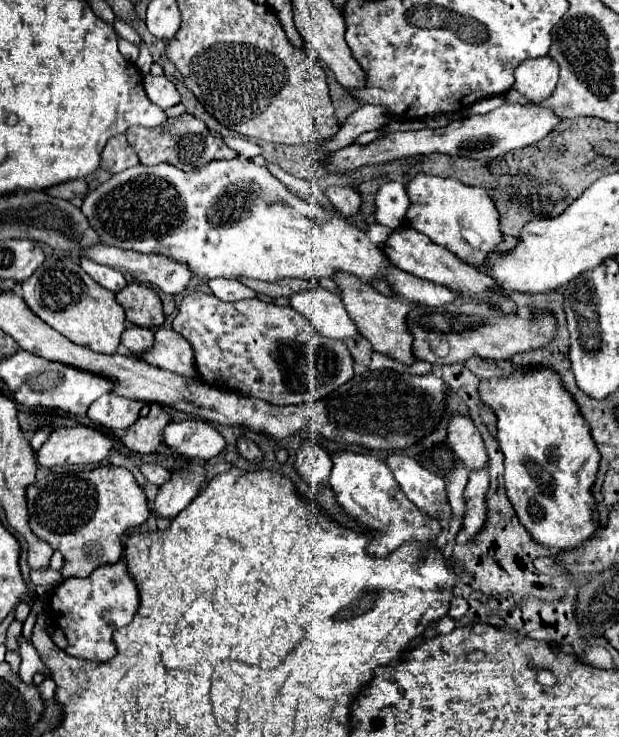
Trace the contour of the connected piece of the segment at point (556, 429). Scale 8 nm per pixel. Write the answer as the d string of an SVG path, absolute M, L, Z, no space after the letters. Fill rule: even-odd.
M525 368L525 376L521 374L513 374L511 378L501 378L501 380L483 380L481 386L479 386L479 392L481 392L481 398L483 402L497 414L497 442L505 454L505 488L507 488L507 498L511 500L517 516L519 516L519 522L527 528L527 532L531 532L531 538L537 542L537 544L543 544L547 548L557 548L557 550L569 550L569 548L579 548L583 546L599 528L601 528L601 520L599 516L595 514L595 498L593 498L593 484L595 484L595 478L597 478L597 472L599 472L599 452L597 452L597 446L589 434L589 424L585 422L585 418L581 416L577 404L573 402L571 394L567 394L567 390L563 388L559 376L555 372L551 372L549 368Z

